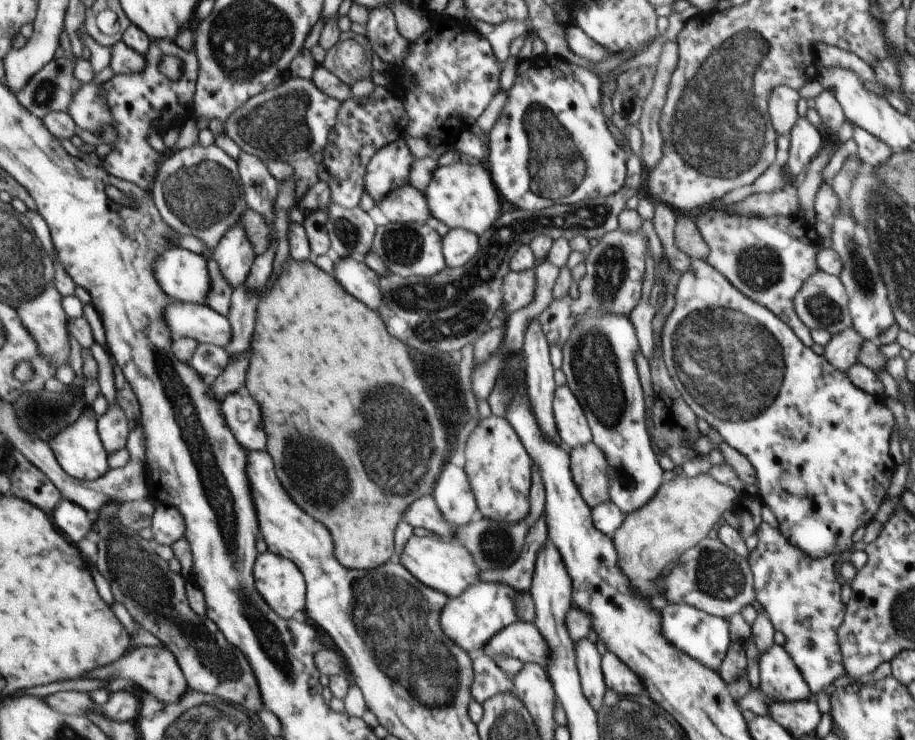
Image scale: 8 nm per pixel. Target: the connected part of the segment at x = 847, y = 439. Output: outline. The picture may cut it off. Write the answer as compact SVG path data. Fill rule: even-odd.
M691 258L691 267L686 273L681 274L674 294L674 302L676 302L675 306L663 324L661 350L671 379L674 380L675 387L686 404L694 411L697 418L704 418L716 430L724 443L739 450L752 463L756 471L759 498L762 504L768 505L776 515L779 522L778 528L790 544L812 558L839 555L845 550L851 550L854 532L860 526L866 527L874 520L880 504L887 498L886 492L890 488L892 474L897 467L890 455L890 436L896 424L892 411L886 407L883 400L854 386L847 371L834 368L824 355L814 353L794 334L788 324L756 300L753 301L742 294L719 270L703 259Z

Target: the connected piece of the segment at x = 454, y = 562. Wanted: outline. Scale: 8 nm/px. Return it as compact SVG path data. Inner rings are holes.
M412 535L401 555L402 563L422 584L444 593L453 599L460 596L469 586L481 582L481 572L472 553L456 540L450 542L438 537Z

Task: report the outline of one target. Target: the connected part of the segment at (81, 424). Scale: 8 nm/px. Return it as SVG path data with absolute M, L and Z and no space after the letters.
M85 407L84 412L74 421L58 432L52 440L48 442L58 464L74 478L83 481L95 481L104 476L110 469L108 466L108 453L105 451L104 442L101 440L98 430L98 420L96 414L89 407Z

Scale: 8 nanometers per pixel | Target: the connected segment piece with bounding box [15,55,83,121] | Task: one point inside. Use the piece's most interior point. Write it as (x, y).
(51, 90)

